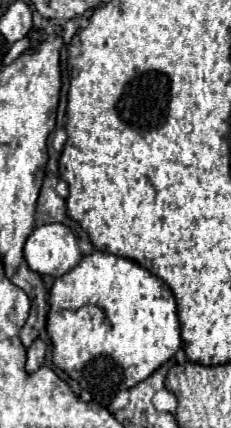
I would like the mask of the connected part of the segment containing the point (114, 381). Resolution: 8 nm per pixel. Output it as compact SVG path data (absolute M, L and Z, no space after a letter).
M100 250L84 256L70 272L66 272L54 282L50 292L46 328L54 346L54 364L62 368L72 380L76 380L84 390L88 390L102 406L108 406L108 402L118 390L132 388L138 382L146 380L156 368L166 364L182 346L176 298L172 290L158 276L154 276L134 260L106 254Z

